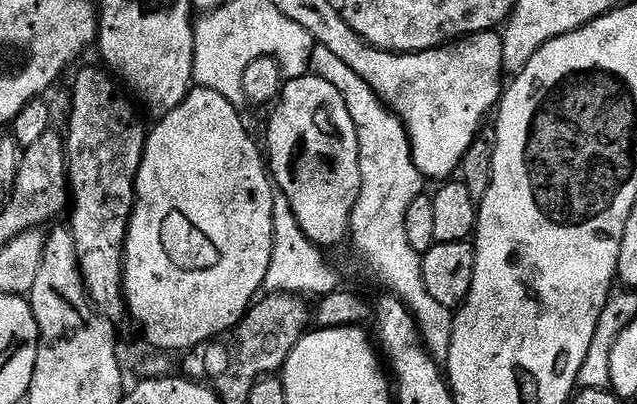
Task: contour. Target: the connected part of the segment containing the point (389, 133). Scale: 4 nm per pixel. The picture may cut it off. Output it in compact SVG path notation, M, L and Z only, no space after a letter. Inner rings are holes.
M332 61L330 65L316 65L313 73L316 78L333 84L333 88L341 92L345 108L349 108L349 116L353 116L359 145L361 192L351 210L350 245L355 245L356 252L367 261L368 268L391 289L388 291L407 305L407 310L419 326L423 345L432 358L440 364L446 363L450 345L453 344L455 314L445 308L445 304L433 300L433 295L425 288L425 276L421 276L423 259L413 252L405 232L405 212L425 190L425 179L411 155L407 129L403 121L376 96L373 88L365 84L353 68L349 68L349 64Z

